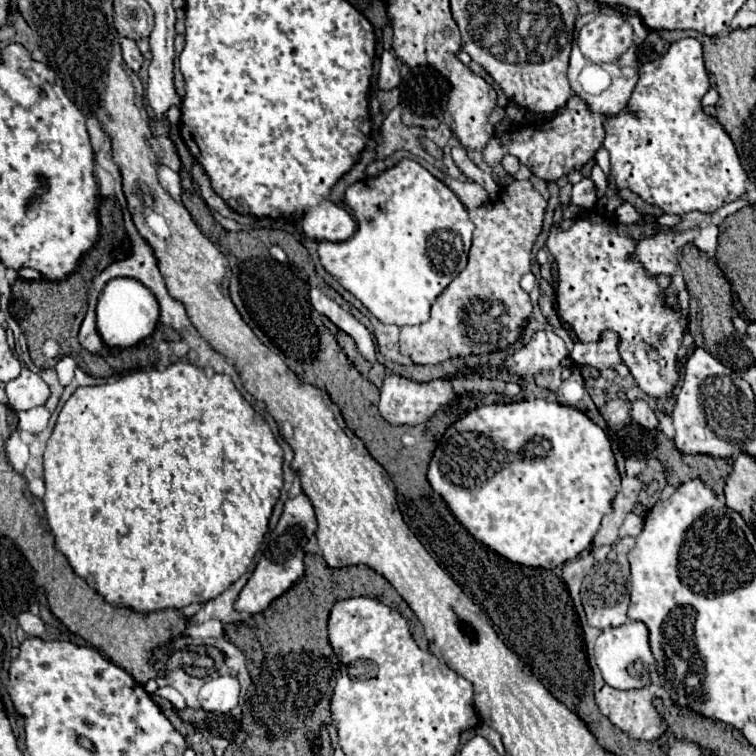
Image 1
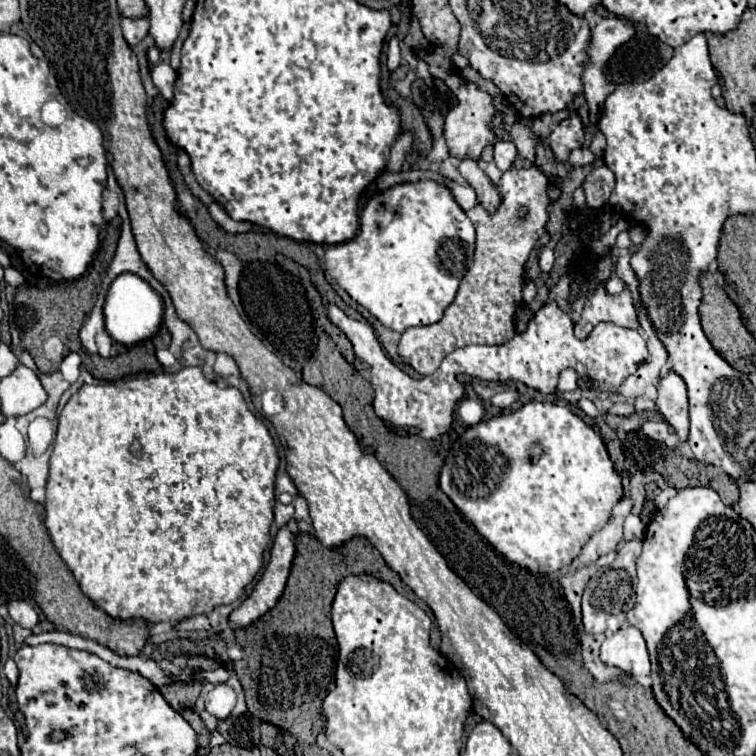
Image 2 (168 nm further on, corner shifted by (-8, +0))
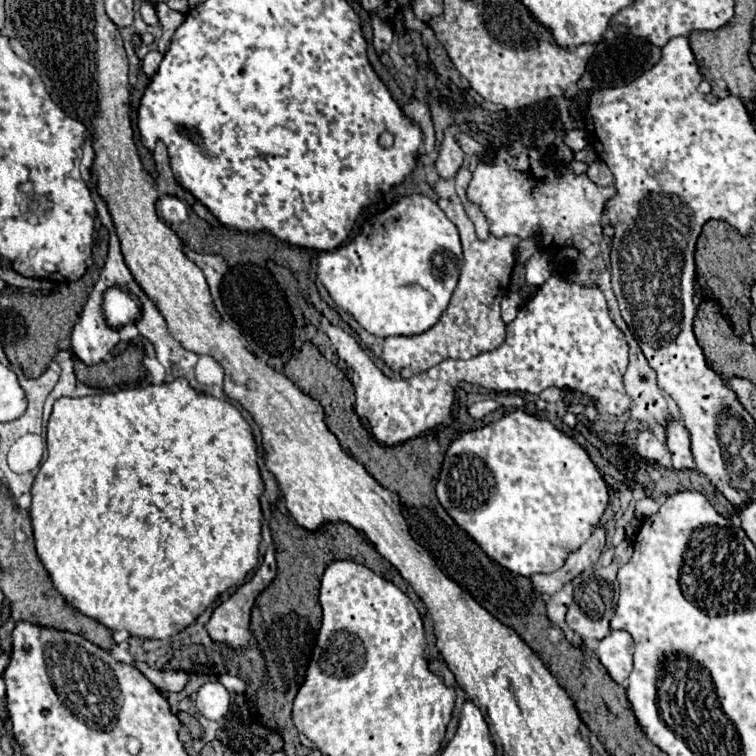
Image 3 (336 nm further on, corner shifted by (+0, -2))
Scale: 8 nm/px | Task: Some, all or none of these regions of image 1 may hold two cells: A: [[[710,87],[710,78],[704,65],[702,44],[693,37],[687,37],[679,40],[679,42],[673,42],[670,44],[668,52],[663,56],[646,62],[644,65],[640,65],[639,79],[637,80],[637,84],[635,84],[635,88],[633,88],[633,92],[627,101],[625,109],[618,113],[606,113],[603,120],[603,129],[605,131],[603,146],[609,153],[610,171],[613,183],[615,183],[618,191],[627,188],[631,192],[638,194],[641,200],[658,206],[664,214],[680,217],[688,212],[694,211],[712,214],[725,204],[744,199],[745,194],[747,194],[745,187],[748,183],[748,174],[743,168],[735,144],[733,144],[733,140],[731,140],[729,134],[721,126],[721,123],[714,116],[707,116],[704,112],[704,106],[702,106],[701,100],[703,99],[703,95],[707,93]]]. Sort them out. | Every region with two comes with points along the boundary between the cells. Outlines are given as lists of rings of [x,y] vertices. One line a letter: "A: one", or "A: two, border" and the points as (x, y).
A: one

